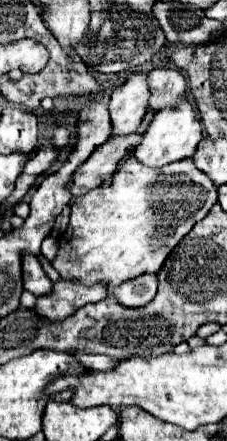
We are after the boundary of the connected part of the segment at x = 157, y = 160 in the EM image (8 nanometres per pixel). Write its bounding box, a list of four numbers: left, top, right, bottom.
[135,96,203,168]

